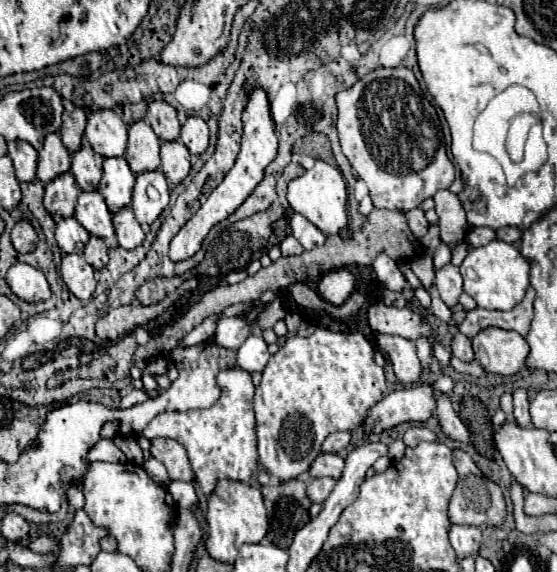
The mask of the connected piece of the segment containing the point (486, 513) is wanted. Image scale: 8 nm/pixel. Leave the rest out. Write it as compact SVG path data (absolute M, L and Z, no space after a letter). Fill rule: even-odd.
M456 449L454 451L454 467L458 469L458 485L454 489L454 497L450 501L450 521L454 525L476 525L476 527L500 527L506 519L506 501L504 501L504 493L502 489L486 479L480 469L476 467L476 463L462 451Z

